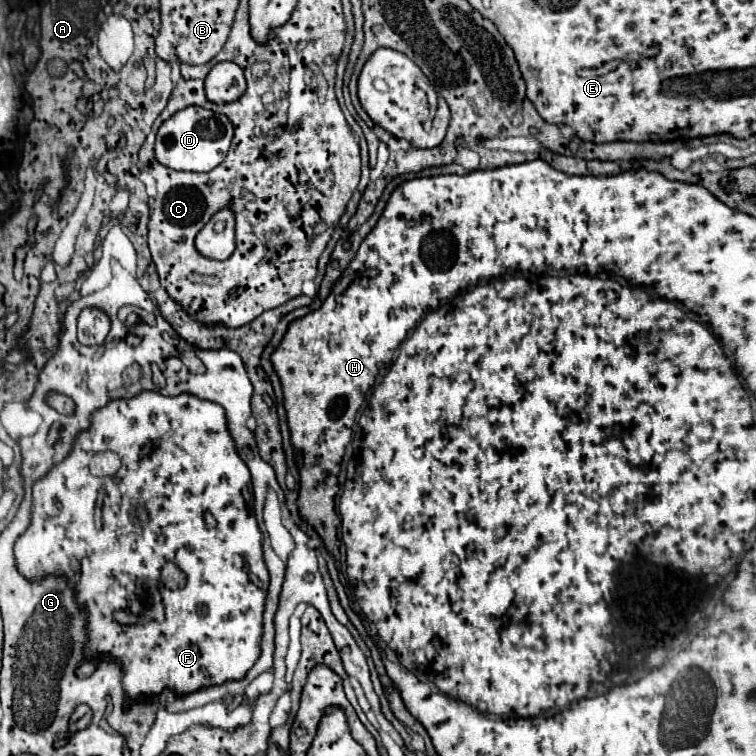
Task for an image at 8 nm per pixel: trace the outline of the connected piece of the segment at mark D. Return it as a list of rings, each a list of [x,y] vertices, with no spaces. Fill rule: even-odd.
[[[187,106],[161,124],[155,140],[155,156],[163,166],[173,170],[209,172],[225,160],[231,138],[233,124],[225,114],[217,114],[201,106]]]

